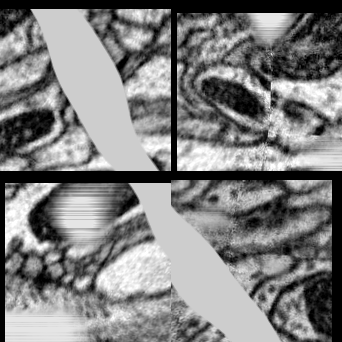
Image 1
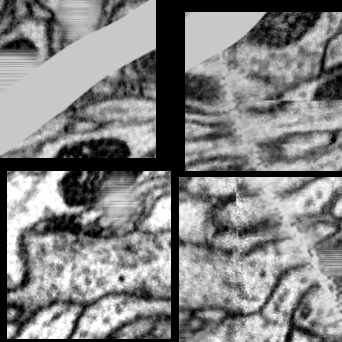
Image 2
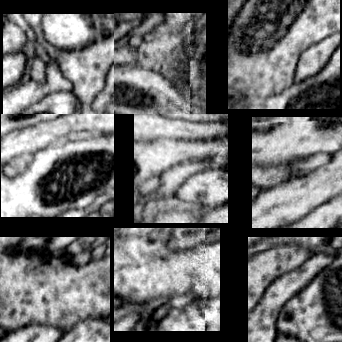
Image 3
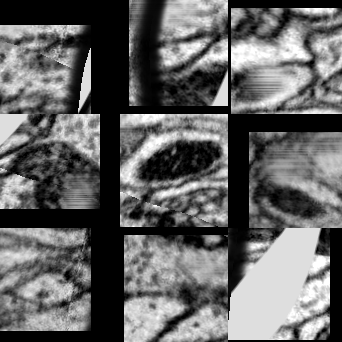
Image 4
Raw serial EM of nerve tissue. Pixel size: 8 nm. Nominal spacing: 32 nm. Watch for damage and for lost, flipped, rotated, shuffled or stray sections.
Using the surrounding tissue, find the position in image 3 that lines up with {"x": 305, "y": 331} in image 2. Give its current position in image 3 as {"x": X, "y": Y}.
{"x": 289, "y": 332}

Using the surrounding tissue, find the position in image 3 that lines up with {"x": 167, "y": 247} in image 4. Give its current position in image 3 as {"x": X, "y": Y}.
{"x": 45, "y": 273}

